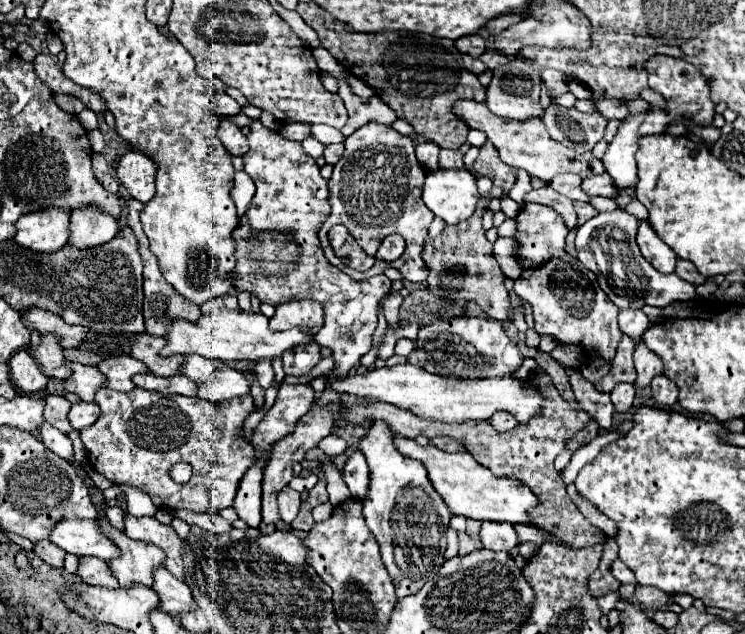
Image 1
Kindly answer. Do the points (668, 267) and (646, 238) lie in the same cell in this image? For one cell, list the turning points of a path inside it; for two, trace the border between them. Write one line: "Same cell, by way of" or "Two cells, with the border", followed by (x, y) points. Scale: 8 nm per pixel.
Same cell, by way of (659, 251)

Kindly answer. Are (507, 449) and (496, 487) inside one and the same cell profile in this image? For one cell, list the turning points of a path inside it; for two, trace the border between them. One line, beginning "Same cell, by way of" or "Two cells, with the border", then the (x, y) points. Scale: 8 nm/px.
Two cells, with the border (466, 451), (472, 454), (473, 458), (481, 466), (488, 468), (494, 474), (494, 477), (516, 478), (525, 486), (528, 486), (535, 496)

